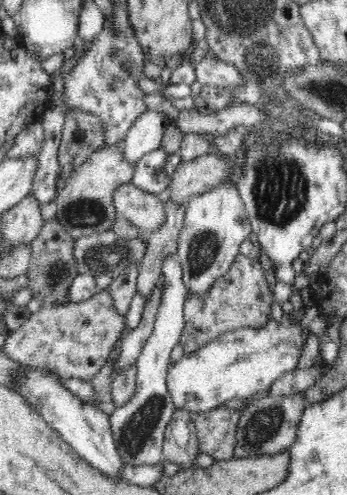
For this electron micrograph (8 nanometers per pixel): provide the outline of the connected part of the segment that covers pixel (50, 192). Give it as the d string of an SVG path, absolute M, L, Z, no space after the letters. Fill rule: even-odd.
M41 144L42 150L37 156L38 166L32 178L32 194L39 199L40 204L54 200L56 192L56 178L60 174L60 161L56 144Z

